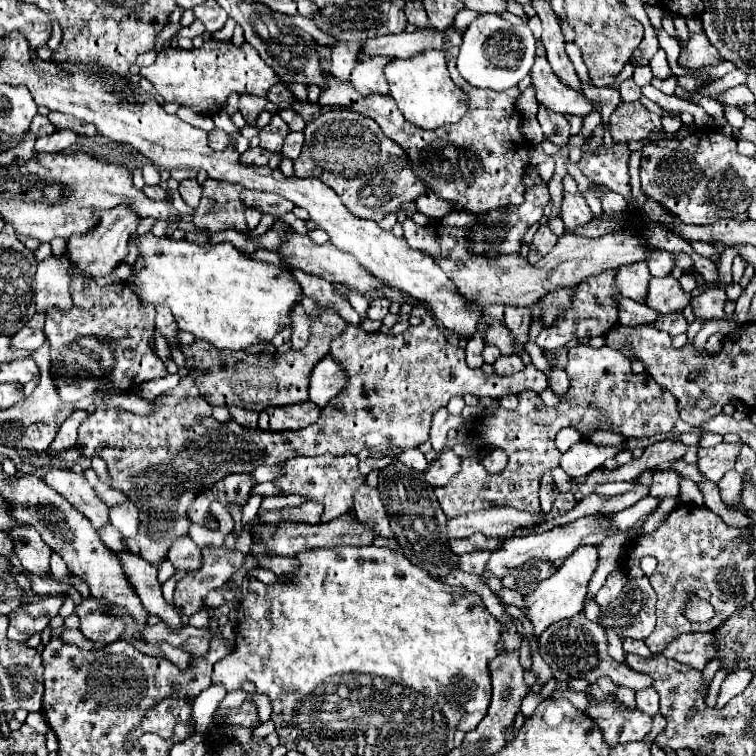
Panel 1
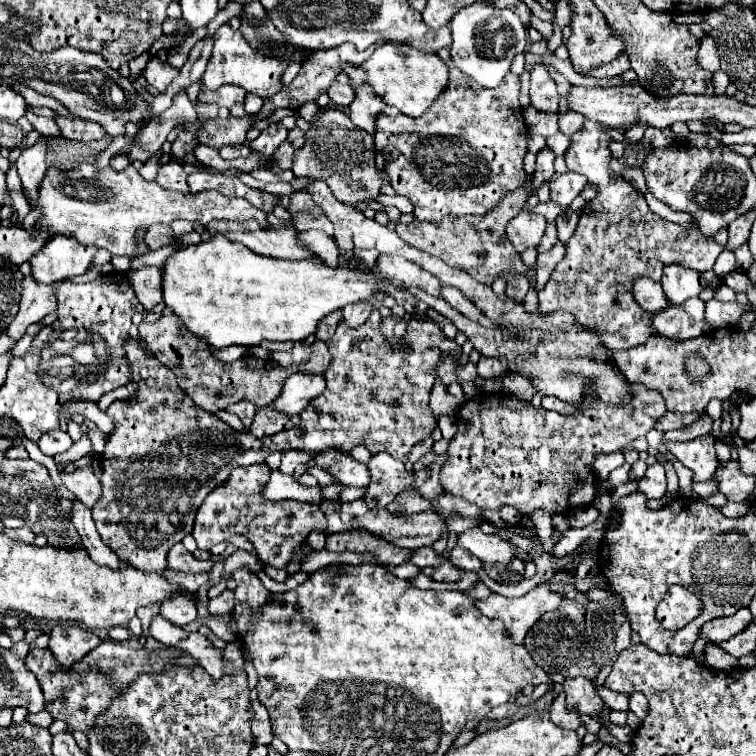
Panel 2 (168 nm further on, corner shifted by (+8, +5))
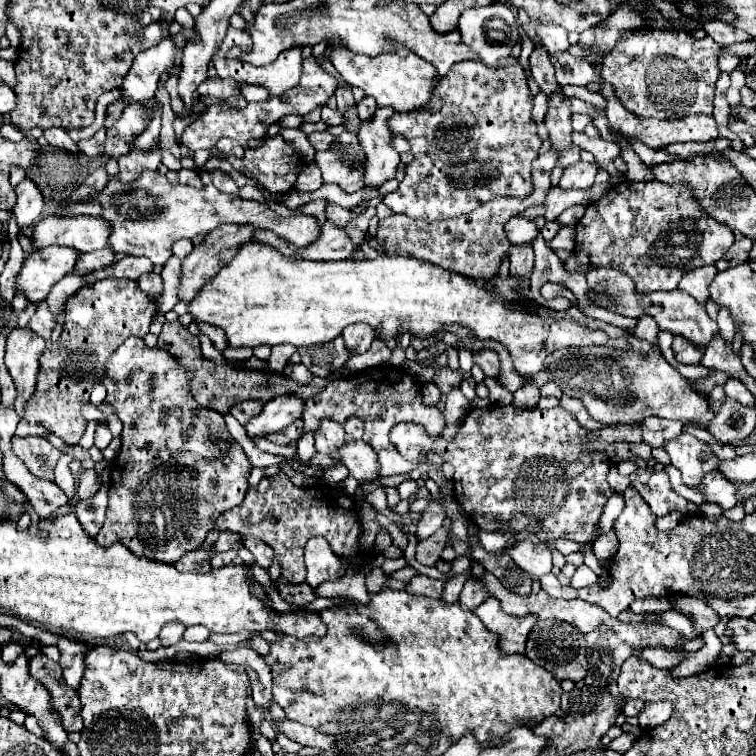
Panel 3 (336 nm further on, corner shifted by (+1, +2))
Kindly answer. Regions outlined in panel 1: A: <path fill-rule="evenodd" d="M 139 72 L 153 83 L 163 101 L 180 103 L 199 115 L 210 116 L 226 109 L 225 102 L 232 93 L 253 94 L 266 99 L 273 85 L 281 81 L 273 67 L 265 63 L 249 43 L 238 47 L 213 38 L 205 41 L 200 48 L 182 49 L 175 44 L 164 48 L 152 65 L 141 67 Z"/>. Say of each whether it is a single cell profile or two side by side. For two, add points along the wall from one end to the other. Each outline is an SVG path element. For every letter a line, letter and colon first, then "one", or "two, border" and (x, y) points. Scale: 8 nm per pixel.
A: one

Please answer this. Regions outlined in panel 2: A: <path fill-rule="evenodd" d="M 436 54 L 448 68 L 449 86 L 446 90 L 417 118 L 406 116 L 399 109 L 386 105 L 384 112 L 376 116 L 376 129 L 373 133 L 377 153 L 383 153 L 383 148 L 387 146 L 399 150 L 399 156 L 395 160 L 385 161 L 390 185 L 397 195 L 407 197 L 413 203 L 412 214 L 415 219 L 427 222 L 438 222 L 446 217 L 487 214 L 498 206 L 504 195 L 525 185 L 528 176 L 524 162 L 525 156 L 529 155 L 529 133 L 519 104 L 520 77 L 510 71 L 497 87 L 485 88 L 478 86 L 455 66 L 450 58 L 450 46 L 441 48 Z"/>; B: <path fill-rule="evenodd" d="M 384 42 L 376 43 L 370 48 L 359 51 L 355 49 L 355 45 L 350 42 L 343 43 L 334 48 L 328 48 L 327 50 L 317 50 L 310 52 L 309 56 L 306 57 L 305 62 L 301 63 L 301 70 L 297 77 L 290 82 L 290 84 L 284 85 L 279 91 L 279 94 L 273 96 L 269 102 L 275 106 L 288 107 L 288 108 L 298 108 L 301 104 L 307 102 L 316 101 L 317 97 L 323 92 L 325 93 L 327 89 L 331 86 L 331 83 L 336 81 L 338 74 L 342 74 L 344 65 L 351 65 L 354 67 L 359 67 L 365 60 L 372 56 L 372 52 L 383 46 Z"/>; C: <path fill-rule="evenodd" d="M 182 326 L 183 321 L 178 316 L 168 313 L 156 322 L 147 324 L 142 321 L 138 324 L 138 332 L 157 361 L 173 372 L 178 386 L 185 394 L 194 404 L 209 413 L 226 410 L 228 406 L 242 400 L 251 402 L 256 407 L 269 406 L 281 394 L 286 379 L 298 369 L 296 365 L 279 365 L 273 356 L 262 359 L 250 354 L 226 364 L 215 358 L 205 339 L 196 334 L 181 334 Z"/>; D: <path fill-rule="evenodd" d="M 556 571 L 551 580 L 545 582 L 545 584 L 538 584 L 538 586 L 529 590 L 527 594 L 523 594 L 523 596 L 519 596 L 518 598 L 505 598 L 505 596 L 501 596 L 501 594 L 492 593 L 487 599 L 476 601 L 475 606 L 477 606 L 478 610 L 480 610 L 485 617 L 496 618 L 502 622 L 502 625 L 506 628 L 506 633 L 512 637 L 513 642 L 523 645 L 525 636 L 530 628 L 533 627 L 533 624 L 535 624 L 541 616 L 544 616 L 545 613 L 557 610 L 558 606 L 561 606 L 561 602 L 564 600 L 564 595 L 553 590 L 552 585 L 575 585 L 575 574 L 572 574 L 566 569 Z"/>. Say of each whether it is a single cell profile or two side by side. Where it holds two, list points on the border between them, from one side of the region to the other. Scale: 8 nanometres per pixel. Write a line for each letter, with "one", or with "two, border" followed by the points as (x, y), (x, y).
A: one
B: one
C: one
D: one

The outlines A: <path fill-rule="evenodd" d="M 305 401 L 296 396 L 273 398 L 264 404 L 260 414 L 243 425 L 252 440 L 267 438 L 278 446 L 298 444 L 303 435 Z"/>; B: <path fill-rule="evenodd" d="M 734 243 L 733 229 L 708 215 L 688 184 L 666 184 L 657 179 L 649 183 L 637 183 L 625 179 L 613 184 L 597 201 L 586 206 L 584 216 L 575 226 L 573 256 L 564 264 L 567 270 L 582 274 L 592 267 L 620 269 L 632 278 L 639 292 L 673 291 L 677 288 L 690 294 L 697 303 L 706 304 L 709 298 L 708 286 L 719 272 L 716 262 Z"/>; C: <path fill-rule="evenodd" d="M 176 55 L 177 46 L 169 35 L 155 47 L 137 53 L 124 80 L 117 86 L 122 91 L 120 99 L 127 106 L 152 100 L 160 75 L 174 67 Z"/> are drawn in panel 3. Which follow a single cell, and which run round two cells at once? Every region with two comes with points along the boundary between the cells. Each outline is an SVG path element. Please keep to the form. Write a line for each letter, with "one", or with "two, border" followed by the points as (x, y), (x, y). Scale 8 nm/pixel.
A: two, border (301, 419), (294, 420), (279, 431), (271, 432), (267, 437)
B: two, border (715, 264), (703, 264), (697, 268), (689, 269), (680, 278), (677, 287)
C: one

